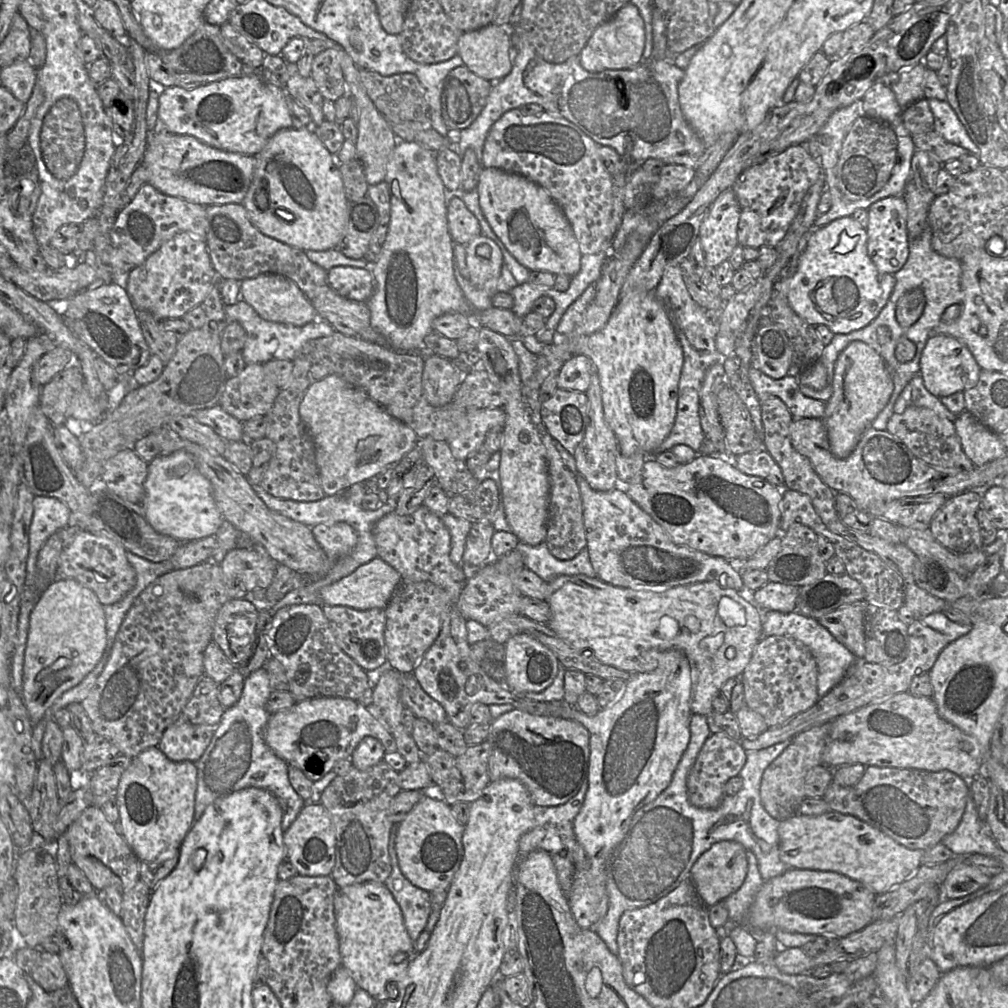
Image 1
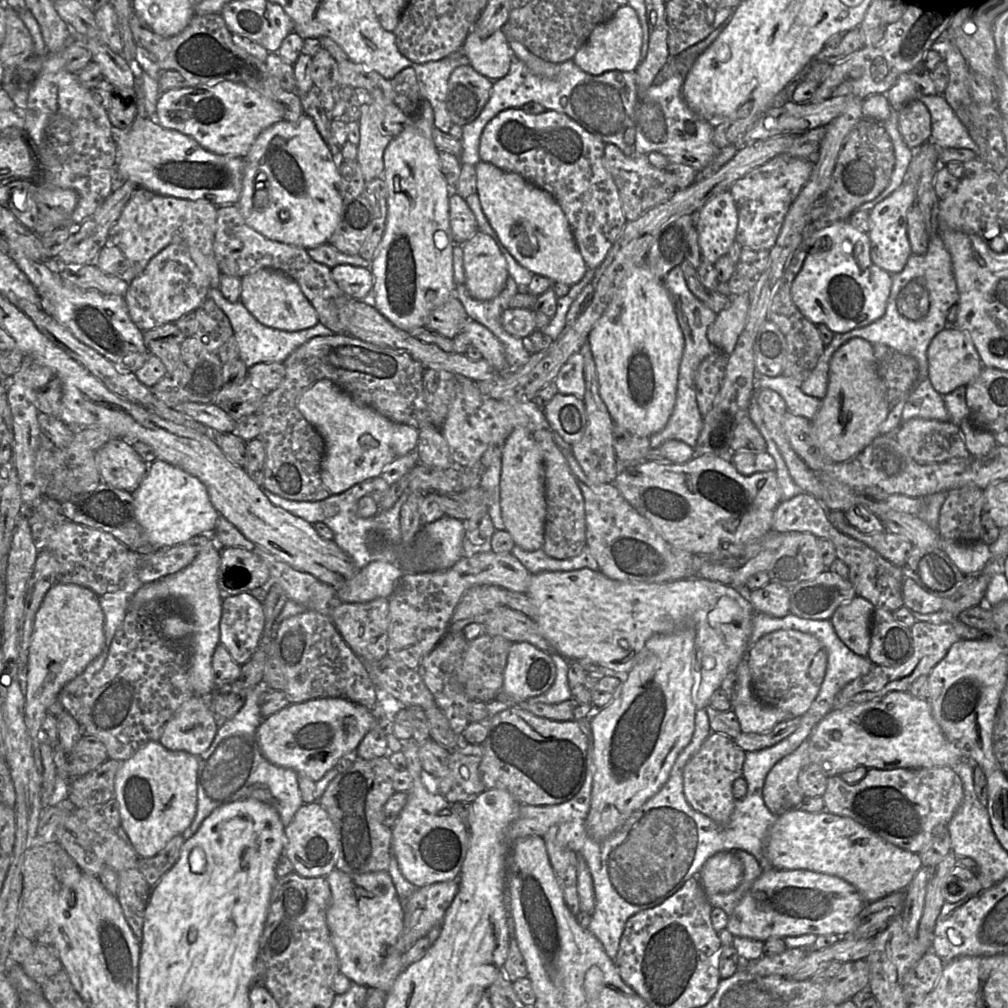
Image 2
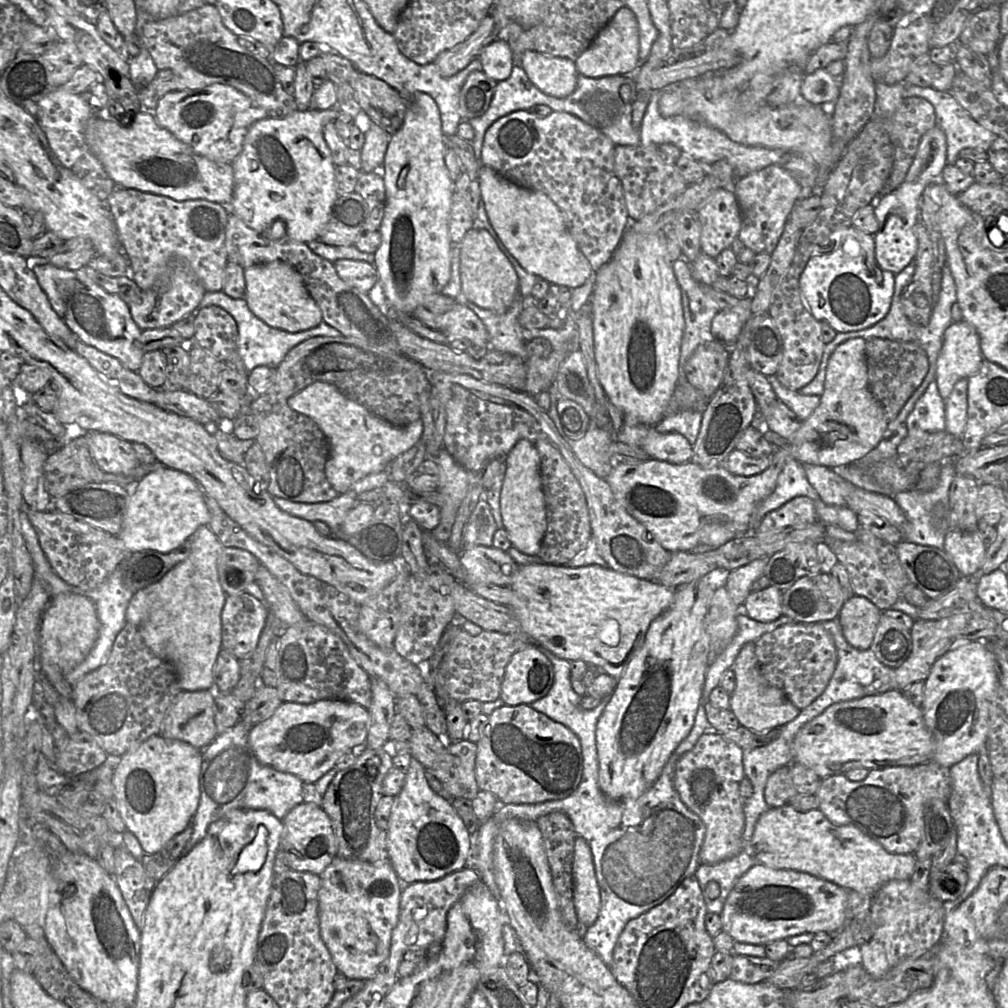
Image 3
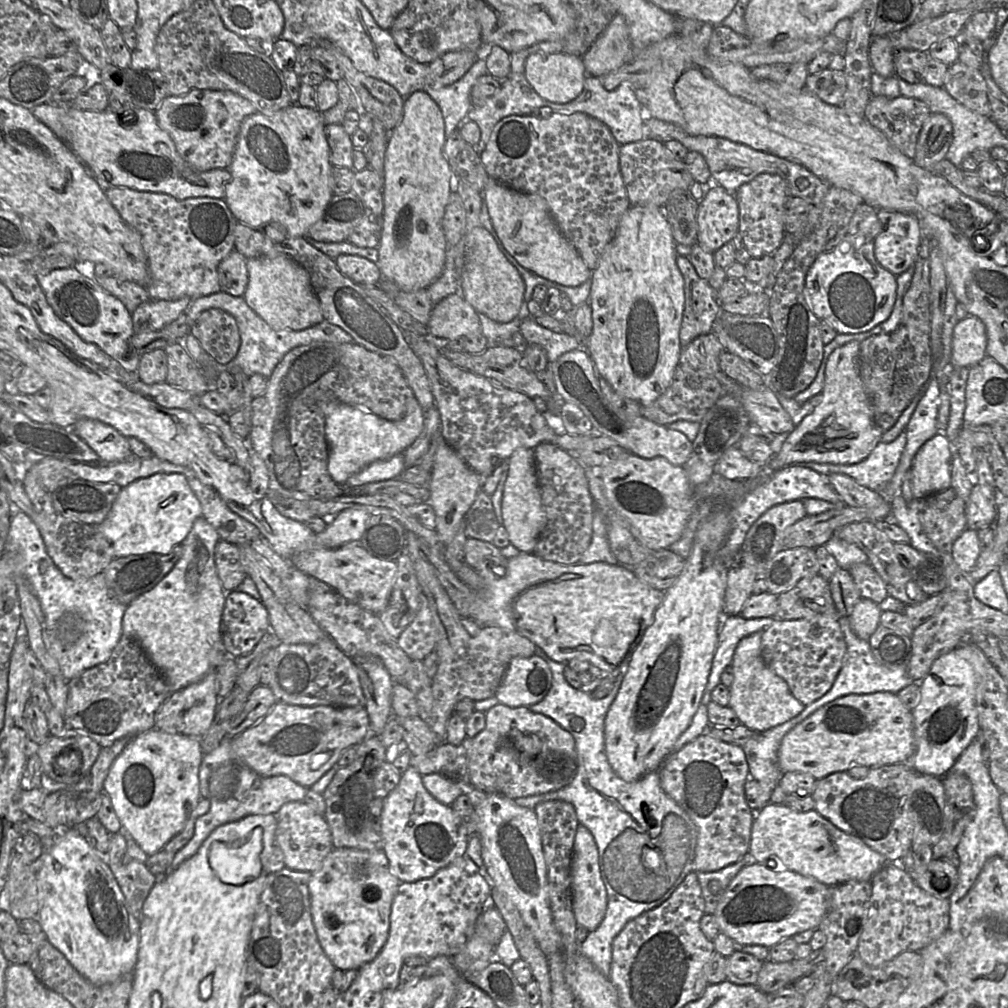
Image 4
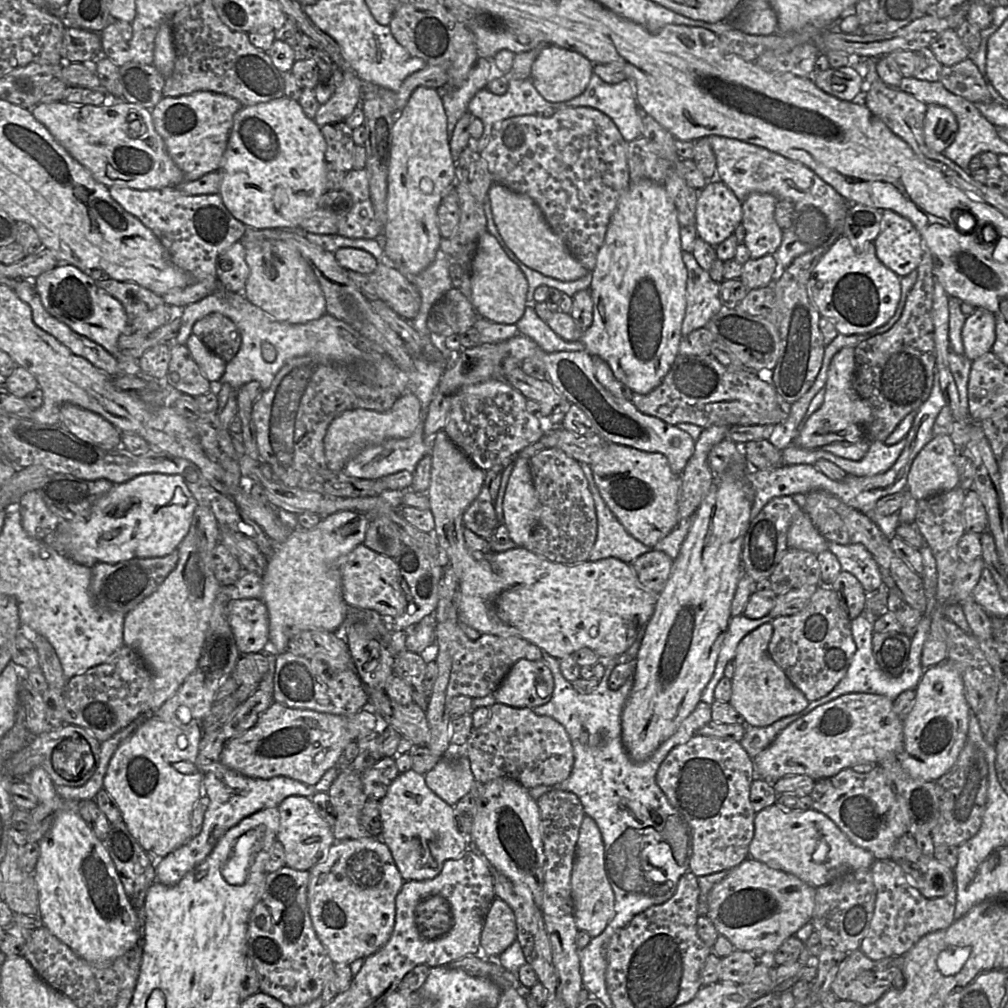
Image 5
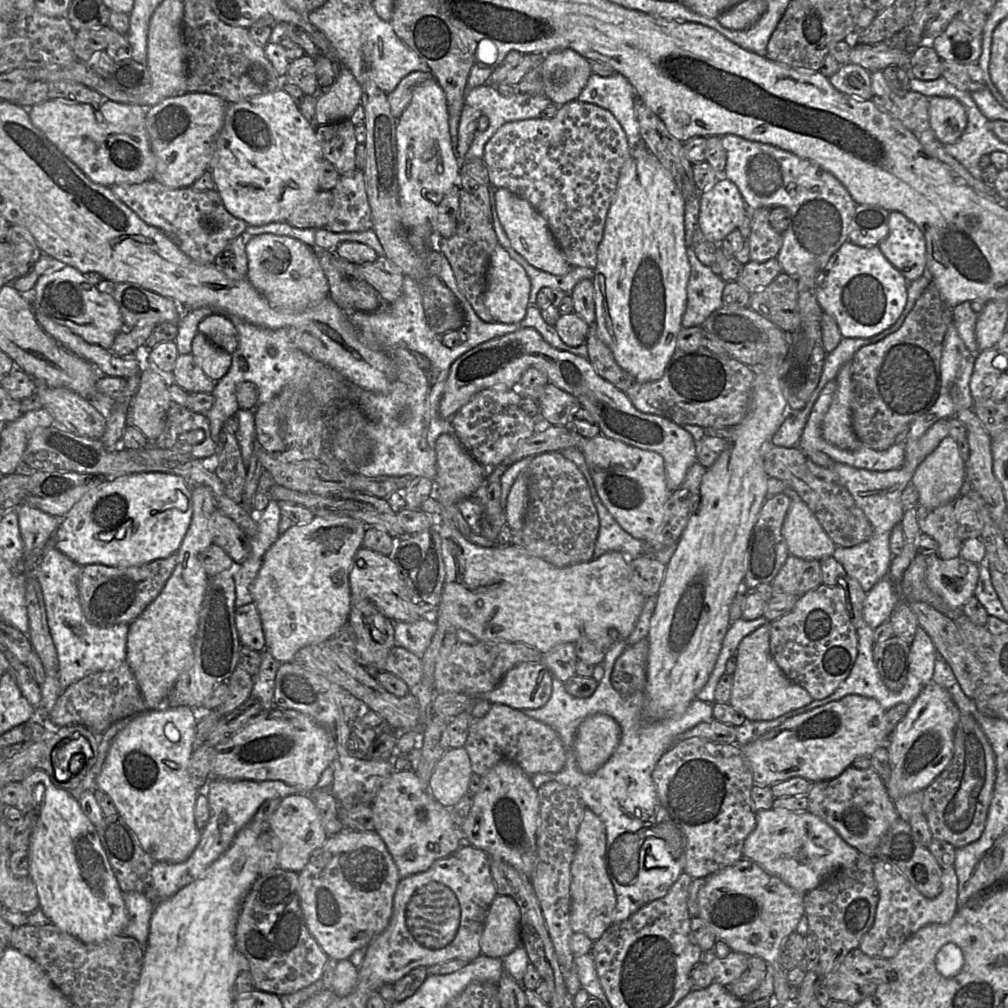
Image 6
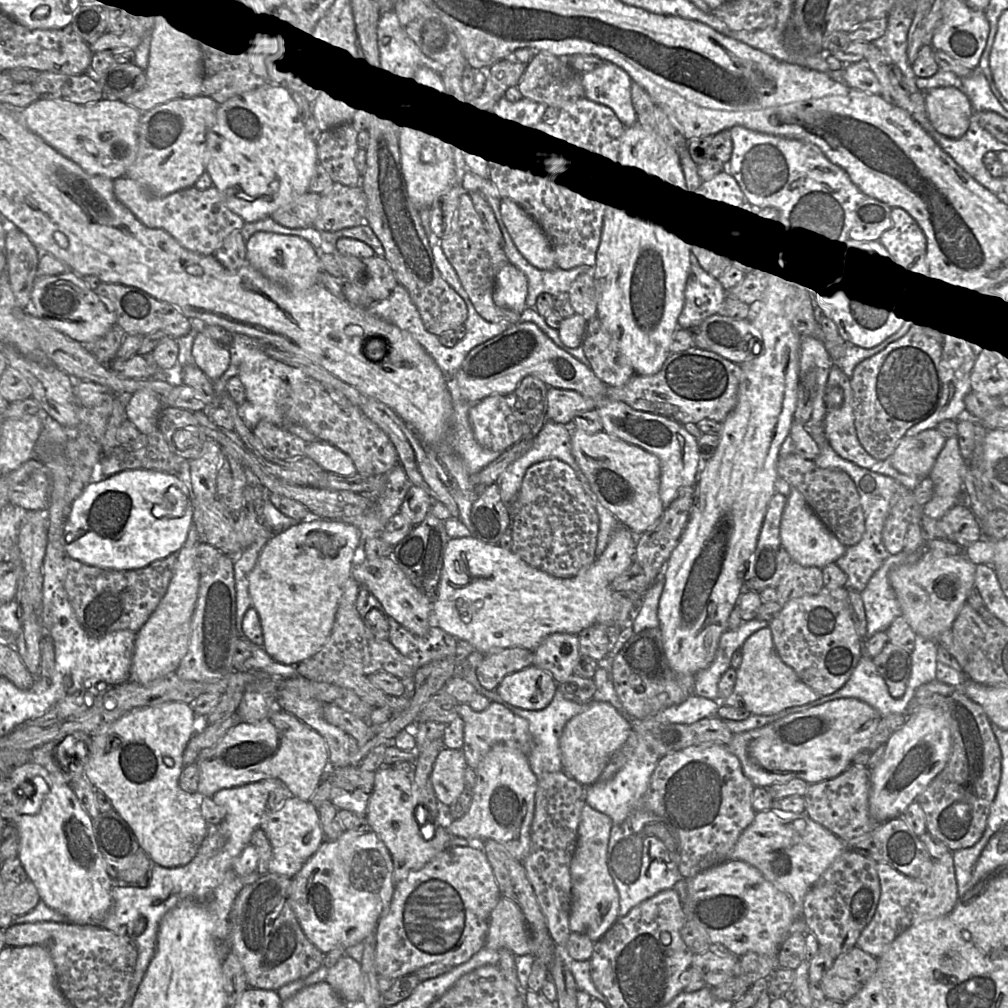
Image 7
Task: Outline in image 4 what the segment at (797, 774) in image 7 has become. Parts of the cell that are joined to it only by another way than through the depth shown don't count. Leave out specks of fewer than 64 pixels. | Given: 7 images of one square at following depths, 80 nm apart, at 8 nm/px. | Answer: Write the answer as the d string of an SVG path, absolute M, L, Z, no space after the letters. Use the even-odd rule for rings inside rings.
M892 692L837 698L797 724L782 739L778 765L783 773L803 772L820 780L855 766L877 768L909 762L915 752L912 711Z

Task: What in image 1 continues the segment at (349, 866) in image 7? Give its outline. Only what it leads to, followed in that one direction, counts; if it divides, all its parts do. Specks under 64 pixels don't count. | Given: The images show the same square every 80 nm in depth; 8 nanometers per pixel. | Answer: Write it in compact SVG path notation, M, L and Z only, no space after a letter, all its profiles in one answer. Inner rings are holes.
M377 882L338 888L334 912L341 966L349 971L357 988L368 992L377 1003L396 999L399 983L406 977L416 953L392 893L385 884Z

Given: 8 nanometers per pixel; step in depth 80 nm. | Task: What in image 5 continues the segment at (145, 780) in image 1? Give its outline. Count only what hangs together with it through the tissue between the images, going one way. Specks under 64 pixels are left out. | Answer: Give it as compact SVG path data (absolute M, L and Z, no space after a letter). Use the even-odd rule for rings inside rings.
M152 715L117 748L109 762L103 780L103 788L116 801L122 820L128 830L154 859L164 858L192 839L191 817L195 805L203 793L203 774L199 769L183 774L176 770L173 764L187 762L197 767L197 757L203 731L201 722L197 720L192 720L187 726L191 727L182 729ZM179 736L184 736L188 741L184 749L179 748L177 744Z

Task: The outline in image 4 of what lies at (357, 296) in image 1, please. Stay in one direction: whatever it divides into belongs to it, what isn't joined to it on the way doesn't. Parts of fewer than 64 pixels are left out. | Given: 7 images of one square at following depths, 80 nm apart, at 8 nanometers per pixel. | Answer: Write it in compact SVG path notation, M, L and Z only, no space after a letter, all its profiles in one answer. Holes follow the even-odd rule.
M341 254L335 262L341 273L358 285L378 285L381 279L381 271L377 264L364 257Z

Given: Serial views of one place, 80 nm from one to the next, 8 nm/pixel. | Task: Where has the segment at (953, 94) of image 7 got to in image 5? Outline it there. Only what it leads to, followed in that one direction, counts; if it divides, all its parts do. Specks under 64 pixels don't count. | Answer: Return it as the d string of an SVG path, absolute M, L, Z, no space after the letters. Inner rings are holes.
M929 104L924 120L924 139L927 147L943 153L955 140L958 122L947 107Z

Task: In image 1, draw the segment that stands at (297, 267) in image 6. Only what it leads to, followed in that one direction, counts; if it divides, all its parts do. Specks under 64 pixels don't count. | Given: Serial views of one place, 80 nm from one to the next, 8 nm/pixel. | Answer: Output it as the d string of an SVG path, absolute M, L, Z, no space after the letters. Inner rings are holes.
M272 273L260 274L240 282L240 298L251 305L259 316L267 321L302 326L312 322L317 311L291 279Z

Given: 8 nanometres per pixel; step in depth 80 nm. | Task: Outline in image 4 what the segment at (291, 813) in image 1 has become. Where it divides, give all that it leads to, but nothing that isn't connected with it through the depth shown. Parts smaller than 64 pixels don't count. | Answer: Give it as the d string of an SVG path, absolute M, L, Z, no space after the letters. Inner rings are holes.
M227 736L220 745L211 751L204 754L199 771L200 795L210 801L210 808L208 812L199 816L195 821L194 835L190 841L181 848L175 855L171 870L179 867L183 862L191 858L201 847L203 842L208 838L211 832L218 826L229 822L239 820L248 815L255 814L276 814L282 805L291 801L304 801L308 788L300 785L286 775L262 776L253 771L238 756L234 753L232 748L233 738Z

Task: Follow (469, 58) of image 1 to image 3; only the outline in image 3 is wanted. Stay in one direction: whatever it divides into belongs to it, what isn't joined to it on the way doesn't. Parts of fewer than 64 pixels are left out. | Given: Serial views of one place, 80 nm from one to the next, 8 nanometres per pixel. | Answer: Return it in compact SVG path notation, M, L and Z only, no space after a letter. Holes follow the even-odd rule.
M495 39L485 46L478 59L482 64L482 72L497 82L506 80L514 65L513 53L507 41Z

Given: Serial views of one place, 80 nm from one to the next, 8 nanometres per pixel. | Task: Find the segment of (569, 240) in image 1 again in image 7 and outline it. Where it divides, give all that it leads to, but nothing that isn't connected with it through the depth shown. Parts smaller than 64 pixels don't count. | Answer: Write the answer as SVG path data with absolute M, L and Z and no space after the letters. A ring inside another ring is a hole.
M501 198L502 221L523 257L540 270L557 267L551 243L537 221L510 198Z

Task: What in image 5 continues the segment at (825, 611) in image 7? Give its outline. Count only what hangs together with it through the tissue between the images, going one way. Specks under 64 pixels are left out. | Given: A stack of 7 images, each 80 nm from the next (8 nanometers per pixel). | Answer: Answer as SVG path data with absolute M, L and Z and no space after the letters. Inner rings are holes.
M819 584L809 604L790 616L779 616L771 622L772 637L768 651L789 680L803 692L809 702L829 694L846 675L856 652L851 620L831 586Z

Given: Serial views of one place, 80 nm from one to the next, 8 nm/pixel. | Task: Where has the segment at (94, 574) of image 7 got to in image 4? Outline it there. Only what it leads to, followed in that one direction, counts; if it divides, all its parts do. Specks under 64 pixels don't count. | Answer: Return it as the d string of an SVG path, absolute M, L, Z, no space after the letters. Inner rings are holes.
M183 545L168 554L145 553L114 558L102 572L110 596L128 605L156 586L175 566L183 554Z

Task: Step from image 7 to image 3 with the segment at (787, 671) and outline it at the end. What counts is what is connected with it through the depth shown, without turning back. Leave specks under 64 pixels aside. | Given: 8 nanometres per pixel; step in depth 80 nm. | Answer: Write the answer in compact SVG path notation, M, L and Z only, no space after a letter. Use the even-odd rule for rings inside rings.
M748 642L741 648L732 669L735 673L736 686L730 697L730 710L741 726L755 732L763 732L781 728L799 715L801 710L788 700L785 693L768 684L762 676L755 653L755 642Z

